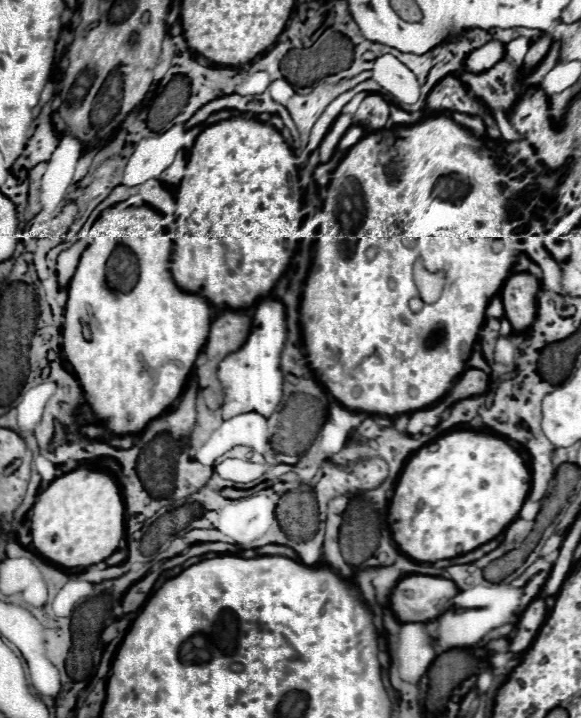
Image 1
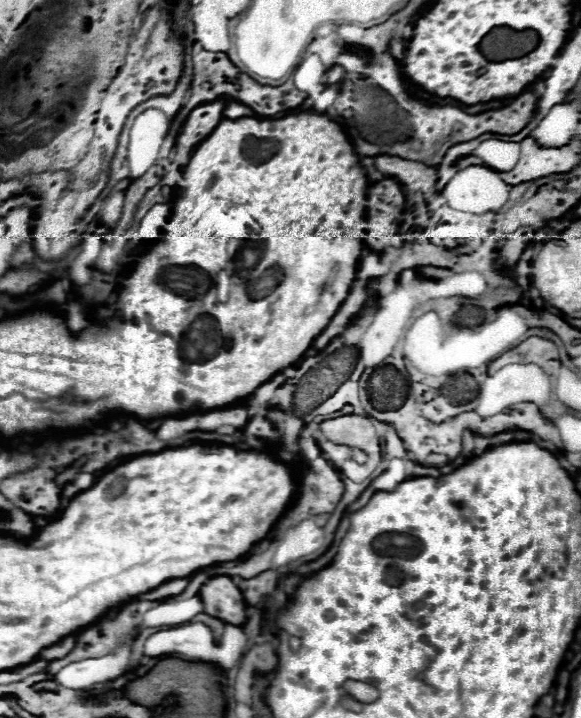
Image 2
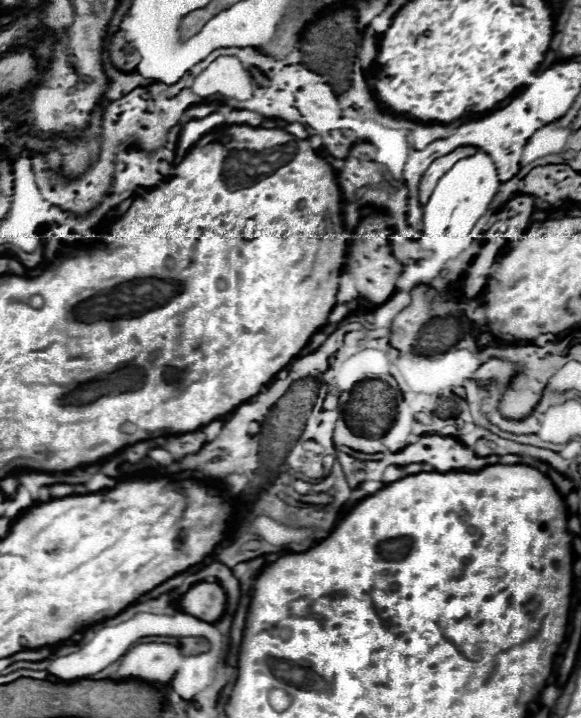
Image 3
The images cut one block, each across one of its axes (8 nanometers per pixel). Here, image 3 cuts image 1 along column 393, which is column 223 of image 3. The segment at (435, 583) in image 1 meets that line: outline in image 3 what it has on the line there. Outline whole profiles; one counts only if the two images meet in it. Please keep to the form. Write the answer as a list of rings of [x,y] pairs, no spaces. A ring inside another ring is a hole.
[[[200,582],[178,600],[178,608],[184,614],[194,614],[194,618],[214,622],[226,608],[226,594],[218,582]]]

